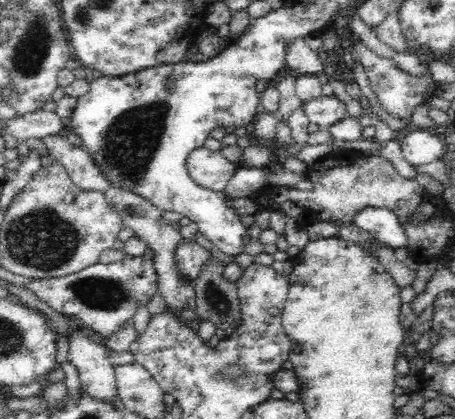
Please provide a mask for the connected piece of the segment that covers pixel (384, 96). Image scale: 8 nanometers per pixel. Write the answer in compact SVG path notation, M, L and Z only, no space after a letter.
M360 40L354 44L352 48L352 60L358 62L366 68L366 74L368 74L368 80L370 80L370 86L372 90L376 92L378 100L380 100L380 106L384 106L384 110L396 120L408 120L408 116L412 116L412 110L422 102L426 104L426 96L430 94L430 88L428 84L432 82L432 76L426 74L426 76L408 76L406 72L398 70L394 66L392 60L386 60L386 58L380 58L378 54L374 54L372 50L368 50Z

